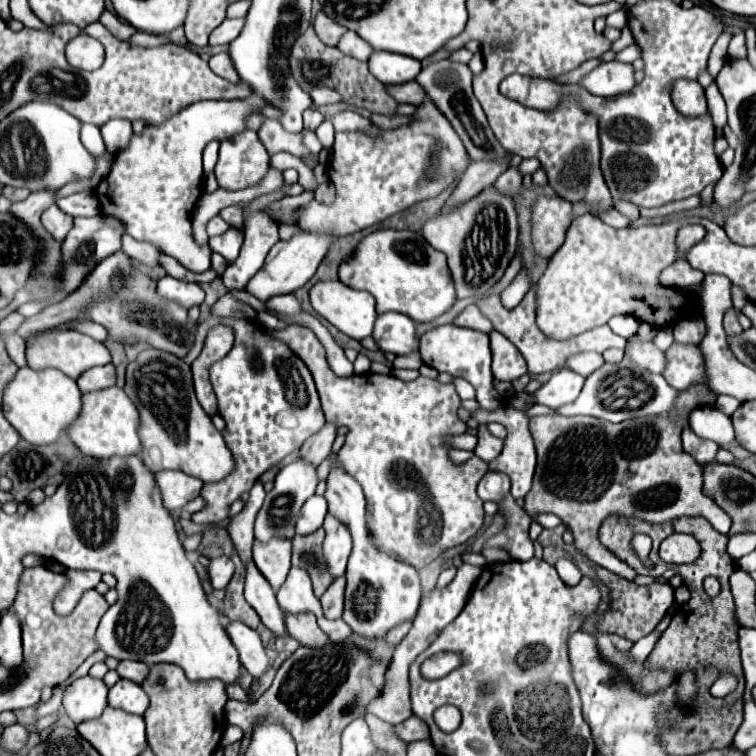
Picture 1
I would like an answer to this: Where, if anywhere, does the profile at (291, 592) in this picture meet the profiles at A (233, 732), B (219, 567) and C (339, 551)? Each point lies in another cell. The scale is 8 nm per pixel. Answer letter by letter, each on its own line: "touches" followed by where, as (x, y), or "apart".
A: apart
B: apart
C: apart

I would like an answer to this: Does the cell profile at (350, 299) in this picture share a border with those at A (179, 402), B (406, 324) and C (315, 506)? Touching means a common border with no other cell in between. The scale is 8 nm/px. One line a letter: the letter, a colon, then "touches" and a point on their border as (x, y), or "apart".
A: apart
B: touches (373, 324)
C: apart

